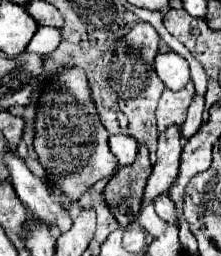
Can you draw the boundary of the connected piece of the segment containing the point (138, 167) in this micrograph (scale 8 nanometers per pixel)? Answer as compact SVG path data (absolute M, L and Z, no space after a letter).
M139 146L137 162L133 166L123 166L107 184L105 188L105 198L107 204L117 218L117 222L125 228L131 222L135 222L137 214L141 212L141 202L143 202L143 190L145 182L151 174L151 162L149 162L149 150Z

